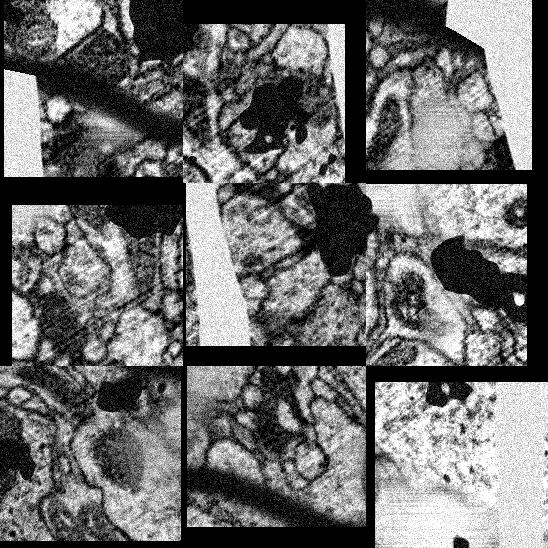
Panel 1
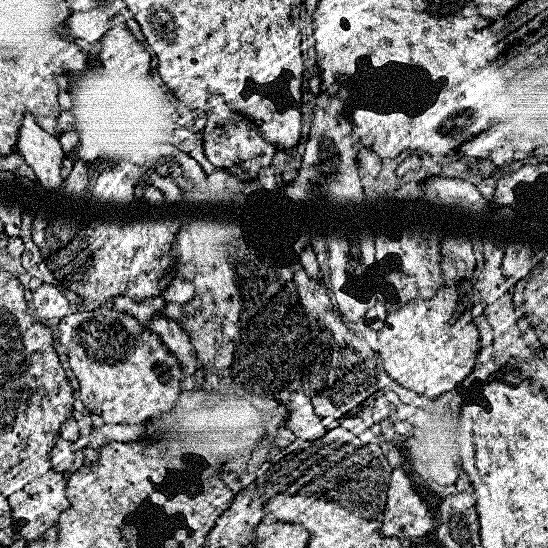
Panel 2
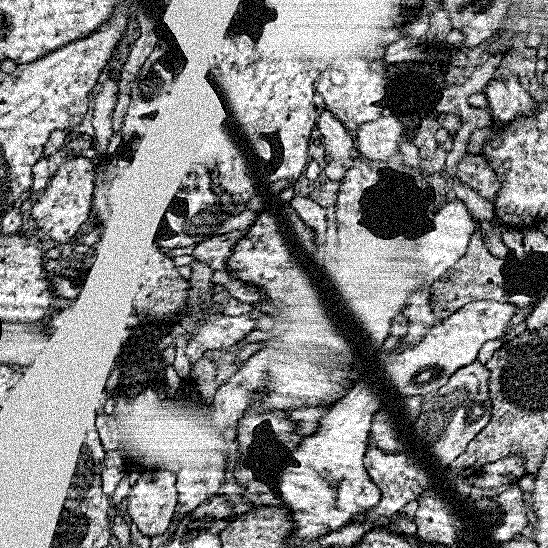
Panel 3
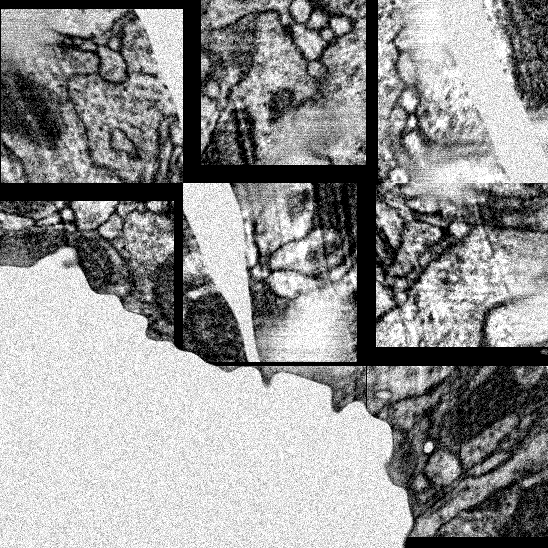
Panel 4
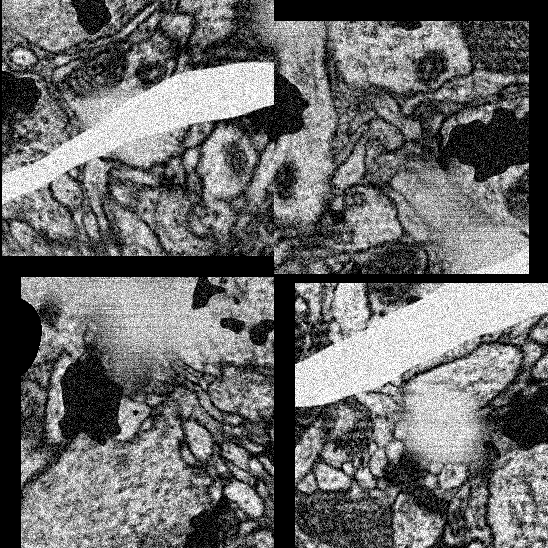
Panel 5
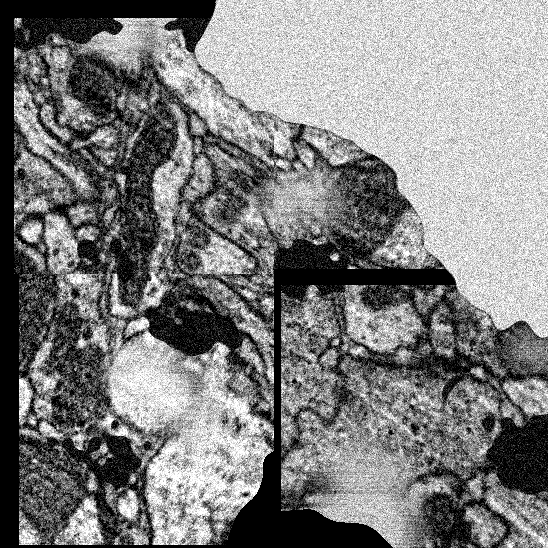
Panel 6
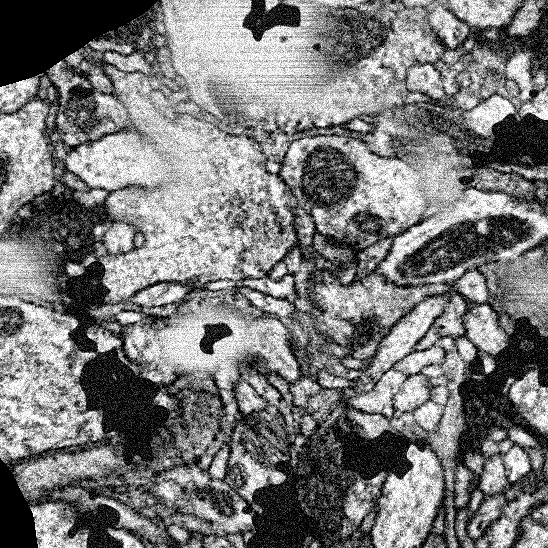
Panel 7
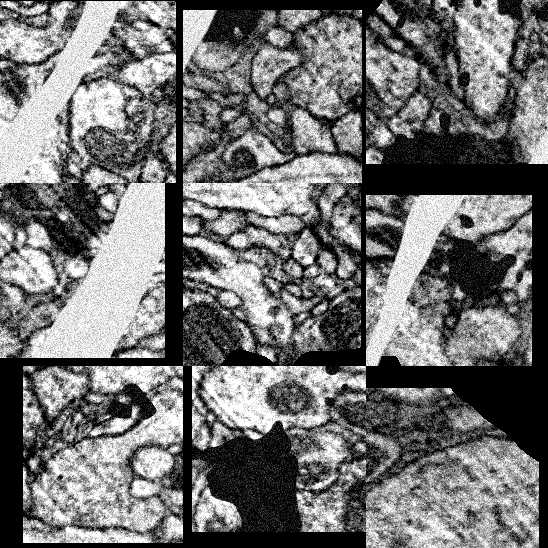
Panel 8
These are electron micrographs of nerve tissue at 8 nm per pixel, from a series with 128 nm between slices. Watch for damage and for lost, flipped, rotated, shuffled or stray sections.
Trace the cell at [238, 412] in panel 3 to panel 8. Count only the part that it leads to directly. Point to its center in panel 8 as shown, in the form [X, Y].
[210, 121]

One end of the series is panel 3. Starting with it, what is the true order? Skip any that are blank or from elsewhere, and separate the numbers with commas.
3, 8, 1, 7, 5, 2, 6, 4

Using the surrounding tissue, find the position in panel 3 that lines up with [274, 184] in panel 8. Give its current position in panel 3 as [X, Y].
[445, 224]

